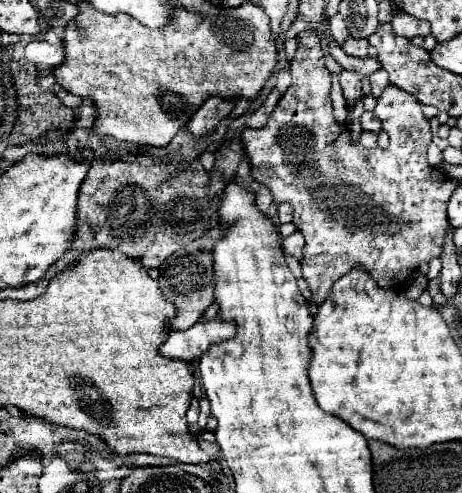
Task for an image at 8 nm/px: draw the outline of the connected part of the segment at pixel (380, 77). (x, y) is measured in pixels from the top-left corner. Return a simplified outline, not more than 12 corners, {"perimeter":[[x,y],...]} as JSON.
{"perimeter":[[386,70],[370,74],[372,96],[378,100],[390,84]]}

